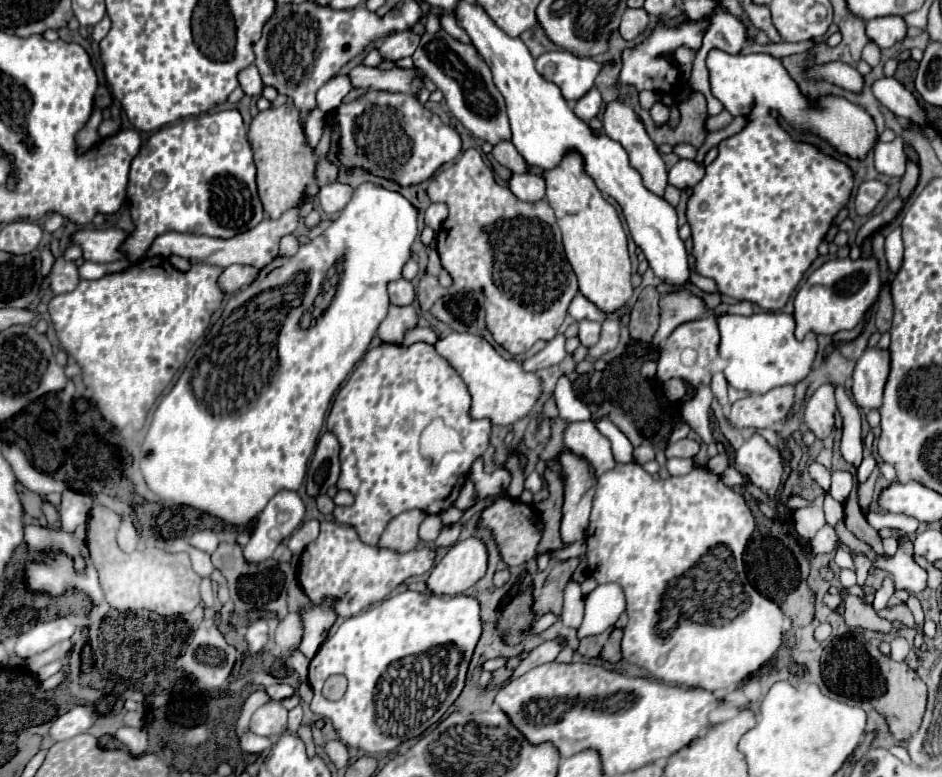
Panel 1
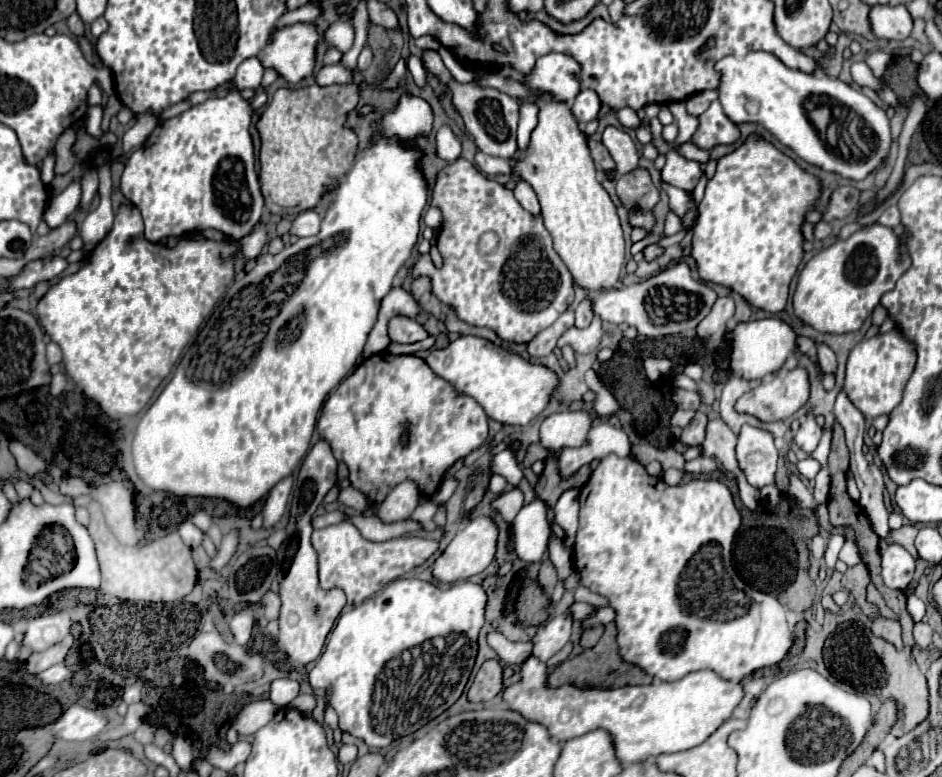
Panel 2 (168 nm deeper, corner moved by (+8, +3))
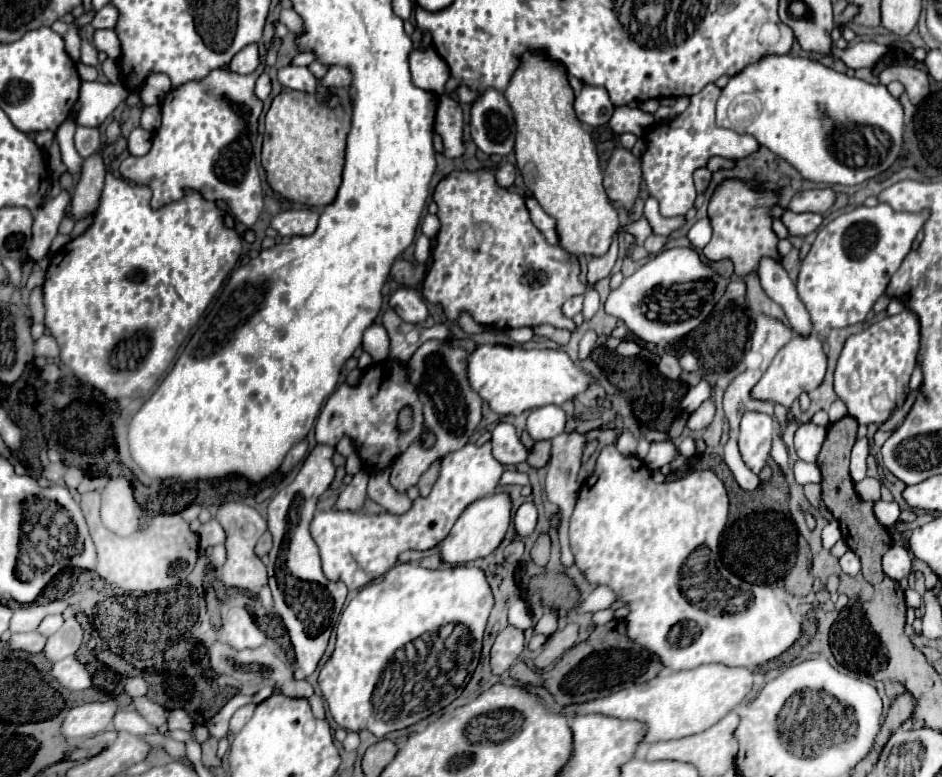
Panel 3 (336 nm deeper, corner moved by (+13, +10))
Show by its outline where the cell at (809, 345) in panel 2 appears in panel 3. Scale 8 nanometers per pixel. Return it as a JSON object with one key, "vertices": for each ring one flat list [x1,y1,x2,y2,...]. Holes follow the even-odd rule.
{"vertices":[[725,181,713,195,709,203,709,219,713,225,713,237,709,245,703,249,709,261,731,259,735,265,735,273,739,277,747,275,749,271,757,269,757,257,761,253,769,253,769,257,777,257,777,235,771,229,771,217,767,215,769,209,775,205,777,195,773,191,755,191,753,181]]}

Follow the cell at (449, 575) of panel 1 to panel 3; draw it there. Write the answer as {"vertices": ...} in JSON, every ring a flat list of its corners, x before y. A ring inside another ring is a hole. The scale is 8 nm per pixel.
{"vertices":[[493,493,493,495,473,501,459,515,451,533,441,543,441,559,449,565,457,565,457,563,467,563,467,561,487,557,503,541,503,537,509,529,509,523,511,523,511,499,507,493]]}

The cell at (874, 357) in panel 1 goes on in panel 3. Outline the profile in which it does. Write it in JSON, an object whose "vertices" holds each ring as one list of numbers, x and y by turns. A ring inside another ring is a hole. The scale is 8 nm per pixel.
{"vertices":[[905,309,899,315,877,321,863,333,851,335,841,351,835,369,835,393,859,423,885,423,897,407,903,407,909,393,909,379,919,353,919,319]]}

